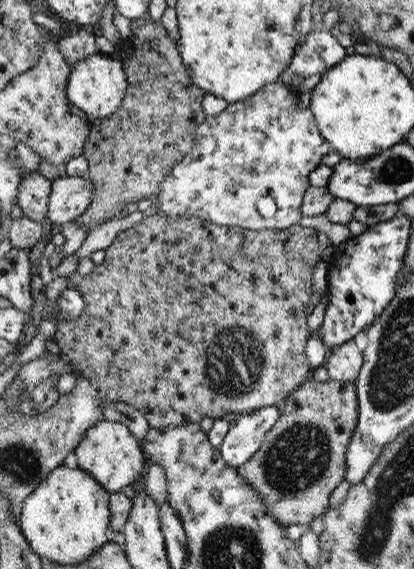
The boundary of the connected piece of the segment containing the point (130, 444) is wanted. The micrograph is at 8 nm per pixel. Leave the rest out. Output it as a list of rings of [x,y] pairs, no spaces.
[[[104,419],[85,435],[83,443],[77,447],[76,455],[79,458],[80,468],[93,475],[113,494],[121,493],[127,486],[135,485],[141,476],[146,475],[149,461],[145,456],[146,452],[143,452],[144,449],[139,438],[129,430],[127,424]]]

